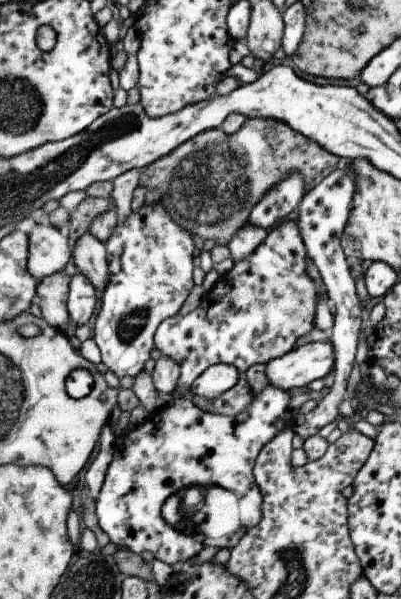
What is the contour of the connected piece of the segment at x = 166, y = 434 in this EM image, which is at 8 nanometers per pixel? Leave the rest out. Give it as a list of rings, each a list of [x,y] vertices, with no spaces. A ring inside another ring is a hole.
[[[265,364],[251,365],[246,371],[247,385],[251,387],[253,401],[247,409],[241,409],[237,415],[215,415],[210,413],[198,403],[189,399],[173,399],[170,405],[161,407],[149,414],[146,419],[135,427],[128,429],[116,441],[113,449],[113,459],[109,463],[101,489],[93,501],[95,516],[99,528],[107,535],[109,541],[117,546],[130,550],[136,555],[143,551],[149,551],[153,559],[159,560],[167,565],[176,562],[187,561],[194,558],[206,545],[214,545],[218,549],[231,549],[237,545],[237,541],[243,537],[251,527],[255,527],[261,520],[262,498],[253,481],[251,469],[259,451],[267,441],[271,441],[281,429],[288,425],[285,423],[285,413],[289,413],[288,403],[291,396],[277,387],[271,387],[271,383],[265,377]],[[201,485],[217,485],[223,489],[229,489],[235,493],[239,505],[241,505],[241,523],[227,536],[203,537],[203,533],[187,532],[176,526],[165,523],[160,515],[161,506],[166,499],[187,487],[201,487]]]

